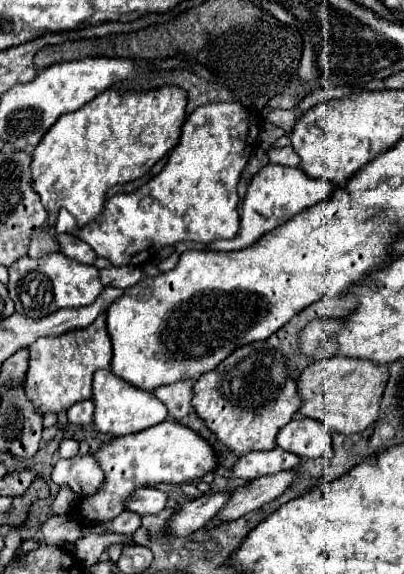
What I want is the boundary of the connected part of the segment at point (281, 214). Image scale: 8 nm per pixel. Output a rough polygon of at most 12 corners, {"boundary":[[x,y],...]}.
{"boundary":[[264,166],[246,190],[240,230],[208,250],[252,246],[332,194],[300,168]]}

